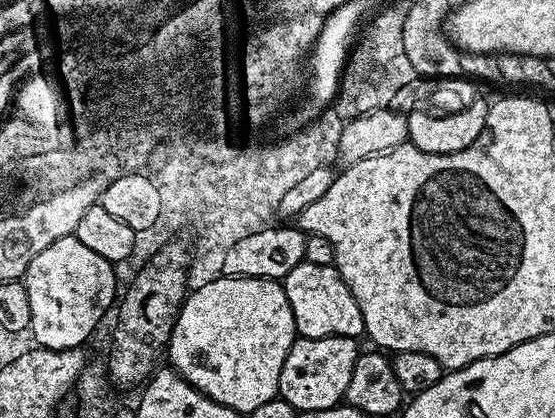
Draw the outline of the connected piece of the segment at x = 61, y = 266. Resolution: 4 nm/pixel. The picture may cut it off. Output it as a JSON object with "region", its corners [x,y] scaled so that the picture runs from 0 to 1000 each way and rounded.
{"region":[[[137,562],[106,569],[58,617],[41,663],[49,715],[56,720],[50,792],[59,794],[58,821],[92,837],[148,830],[187,761],[189,744],[196,734],[198,744],[213,715],[211,660],[204,651],[209,651],[205,634],[150,589]]]}

